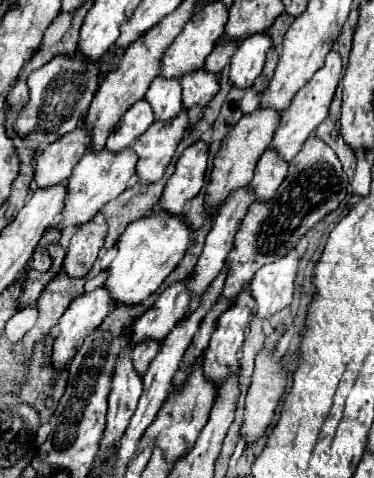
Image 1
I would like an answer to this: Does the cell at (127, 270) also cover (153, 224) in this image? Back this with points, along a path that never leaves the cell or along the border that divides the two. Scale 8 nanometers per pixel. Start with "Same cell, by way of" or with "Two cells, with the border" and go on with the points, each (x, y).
Same cell, by way of (126, 254)

